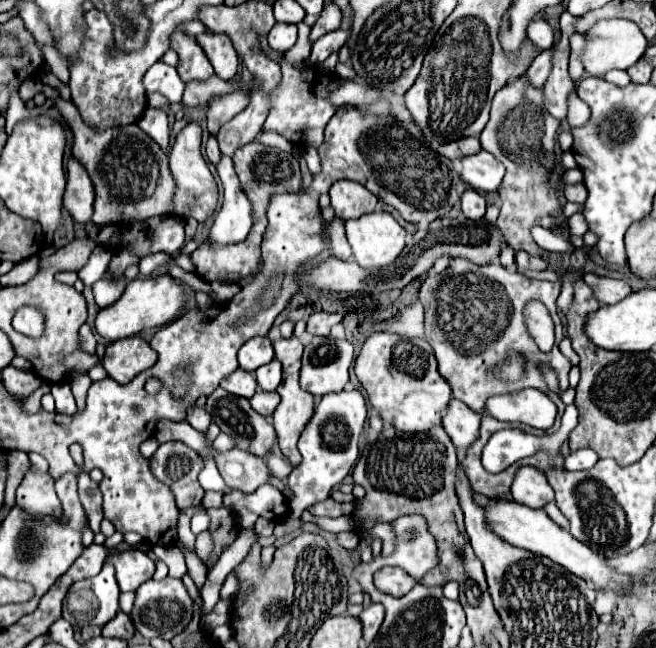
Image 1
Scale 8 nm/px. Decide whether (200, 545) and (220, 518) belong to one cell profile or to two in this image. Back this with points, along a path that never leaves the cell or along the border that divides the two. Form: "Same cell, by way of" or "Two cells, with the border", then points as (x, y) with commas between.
Two cells, with the border (206, 563), (208, 562), (208, 557), (211, 557), (212, 549), (214, 548), (211, 533), (208, 530)

